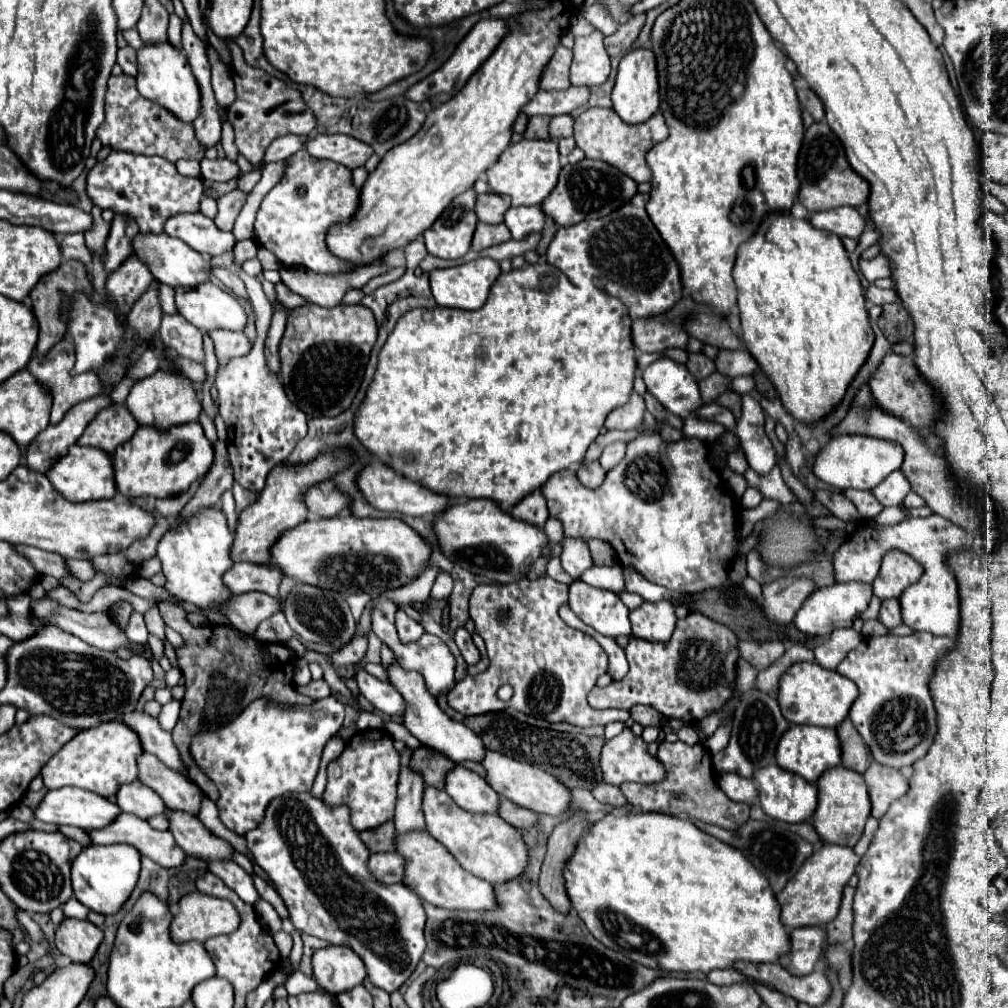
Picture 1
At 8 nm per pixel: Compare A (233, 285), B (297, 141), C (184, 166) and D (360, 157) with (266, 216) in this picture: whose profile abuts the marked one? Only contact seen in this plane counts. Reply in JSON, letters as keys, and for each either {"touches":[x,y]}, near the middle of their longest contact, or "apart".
{"A":"apart","B":{"touches":[294,153]},"C":"apart","D":{"touches":[327,159]}}

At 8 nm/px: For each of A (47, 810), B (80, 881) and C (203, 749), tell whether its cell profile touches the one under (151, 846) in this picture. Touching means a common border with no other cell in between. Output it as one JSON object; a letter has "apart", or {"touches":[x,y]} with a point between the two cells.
{"A":{"touches":[106,825]},"B":{"touches":[119,843]},"C":"apart"}

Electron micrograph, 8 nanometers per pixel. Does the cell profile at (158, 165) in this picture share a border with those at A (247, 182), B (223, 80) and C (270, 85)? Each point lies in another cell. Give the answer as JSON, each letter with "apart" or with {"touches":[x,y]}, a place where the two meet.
{"A":"apart","B":"apart","C":"apart"}

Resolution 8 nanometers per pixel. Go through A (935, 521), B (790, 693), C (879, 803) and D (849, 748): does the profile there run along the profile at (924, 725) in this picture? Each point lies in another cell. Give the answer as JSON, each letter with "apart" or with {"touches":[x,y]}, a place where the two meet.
{"A":{"touches":[935,634]},"B":{"touches":[854,684]},"C":{"touches":[885,764]},"D":{"touches":[861,736]}}

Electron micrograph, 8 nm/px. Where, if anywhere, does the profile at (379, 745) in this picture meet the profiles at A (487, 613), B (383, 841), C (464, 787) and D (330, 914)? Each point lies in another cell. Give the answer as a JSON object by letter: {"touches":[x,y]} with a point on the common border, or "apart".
{"A":"apart","B":{"touches":[375,826]},"C":"apart","D":{"touches":[339,806]}}

